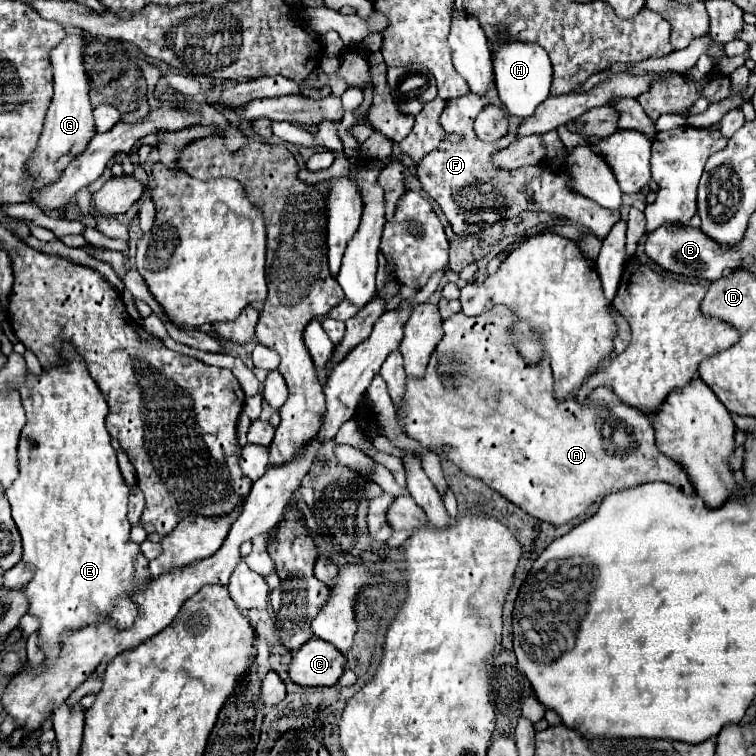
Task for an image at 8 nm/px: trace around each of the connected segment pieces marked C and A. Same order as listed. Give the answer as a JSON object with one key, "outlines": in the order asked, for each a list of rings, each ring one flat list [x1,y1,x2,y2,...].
{"outlines":[[[315,637,299,651,295,651,289,665,289,677,297,685,331,687,343,675,345,665,347,659,341,651,337,651,331,643]],[[497,305,479,317,457,313,443,323,445,337,431,355,427,375,421,381,407,379,405,433,411,439,417,439,439,457,451,459,467,475,481,479,529,515,551,525,569,523,605,495,647,481,663,481,685,493,695,493,685,469,655,447,649,417,635,407,627,407,609,387,597,387,585,403,577,399,557,401,549,361,527,363,515,347,511,339,515,321,511,309]]]}

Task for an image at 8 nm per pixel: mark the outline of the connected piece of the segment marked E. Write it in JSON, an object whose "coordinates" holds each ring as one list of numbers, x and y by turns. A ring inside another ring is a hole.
{"coordinates":[[63,343,63,347,61,347,61,363,63,365,53,365,49,371,41,371,41,375,33,375,33,373,27,371,25,385,9,387,9,391,17,391,21,395,21,403,23,403,23,409,27,413,27,425,23,427,21,439,19,439,19,467,21,467,21,473,11,483,11,487,5,491,5,495,7,495,9,503,11,503,13,521,17,523,17,529,19,529,21,539,23,539,23,561,33,565,33,569,35,569,35,575,27,583,25,593,27,593,27,599,29,599,29,613,41,619,41,627,39,627,37,635,39,635,39,649,45,653,45,661,47,663,53,663,57,659,57,655,59,655,59,637,63,635,63,631,79,629,79,627,83,627,87,623,97,623,97,621,103,621,103,619,109,619,109,617,115,619,121,629,131,627,131,623,137,619,137,607,131,601,131,593,135,589,139,589,139,587,145,587,145,583,151,577,149,561,141,553,141,547,137,543,133,543,131,537,129,537,129,533,131,533,131,525,127,521,129,485,125,483,125,479,123,479,123,475,119,471,117,453,111,447,111,437,109,437,109,433,105,429,105,417,109,413,109,407,107,407,107,403,105,403,97,383,89,375,85,361,81,359,81,355,77,355,77,351,75,351,75,347,71,343]]}

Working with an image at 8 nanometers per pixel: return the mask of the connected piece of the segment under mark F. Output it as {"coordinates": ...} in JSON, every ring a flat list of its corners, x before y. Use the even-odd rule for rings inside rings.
{"coordinates":[[491,83,485,97,469,93,467,97,449,99,445,111,441,113,441,127,447,133,459,133,463,135,461,143,441,141,437,149,427,153,417,163,419,181,429,197,437,201,441,211,445,213,449,225,453,227,453,233,459,237,469,237,479,231,483,231,483,225,493,225,503,219,519,217,523,211,535,211,535,213,557,213,573,223,583,225,585,229,593,231,599,239,605,239,611,227,619,221,619,211,607,211,605,207,599,207,595,201,575,193,573,181,567,171,553,169,549,163,537,163,537,165,525,165,513,171,499,169,493,165,493,155,507,145,511,145,517,139,517,127,521,125,519,117,509,117,509,133,499,139,497,143,483,143,475,131,473,121,477,113,489,103,499,103,499,95,495,89,495,83]]}

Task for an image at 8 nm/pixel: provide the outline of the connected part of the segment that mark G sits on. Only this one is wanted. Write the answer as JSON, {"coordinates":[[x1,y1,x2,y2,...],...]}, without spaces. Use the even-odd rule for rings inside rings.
{"coordinates":[[69,33,63,39,63,43,59,43,51,51,51,65,55,71,55,93,45,117,45,127,39,137,39,143,27,161,27,175,31,175,33,179,31,193,39,191,41,187,47,187,49,183,55,183,55,179,63,175,63,167,77,159,95,135,95,119,89,103,89,81,83,67,83,43,83,35]]}

